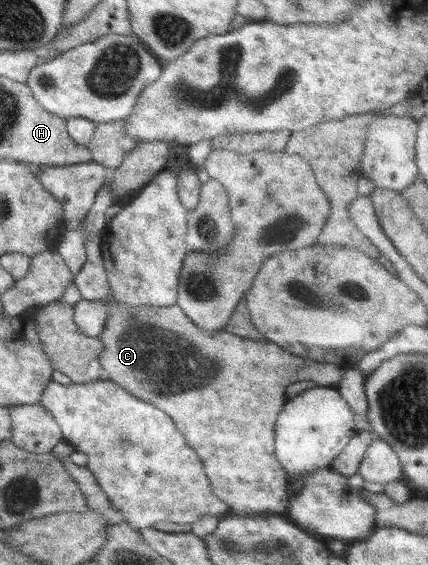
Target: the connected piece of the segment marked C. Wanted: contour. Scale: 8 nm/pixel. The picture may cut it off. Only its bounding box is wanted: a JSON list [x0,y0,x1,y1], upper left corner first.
[19,161,344,516]

